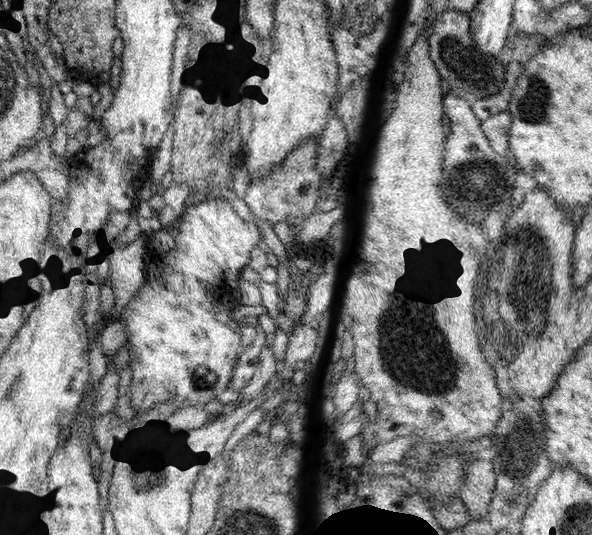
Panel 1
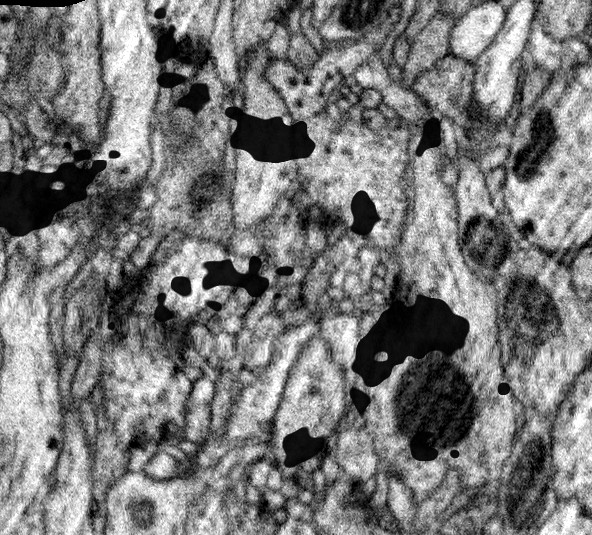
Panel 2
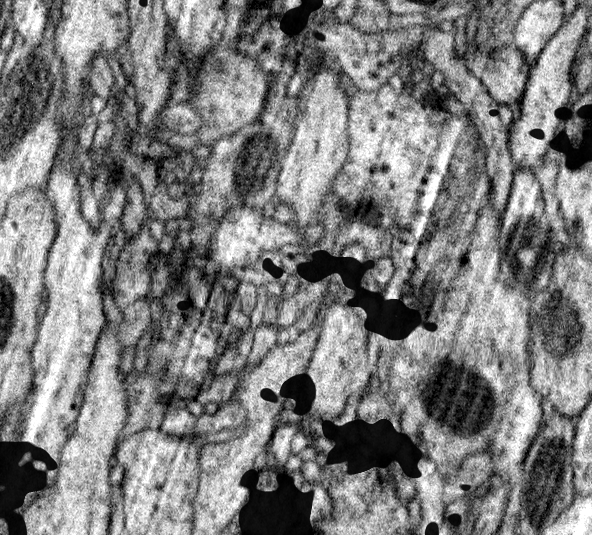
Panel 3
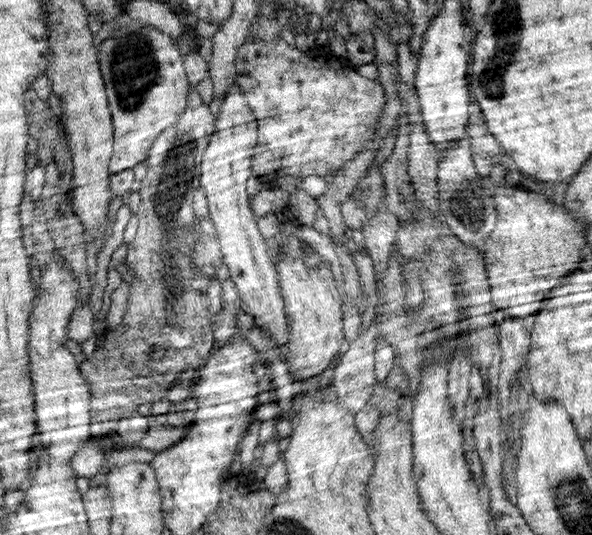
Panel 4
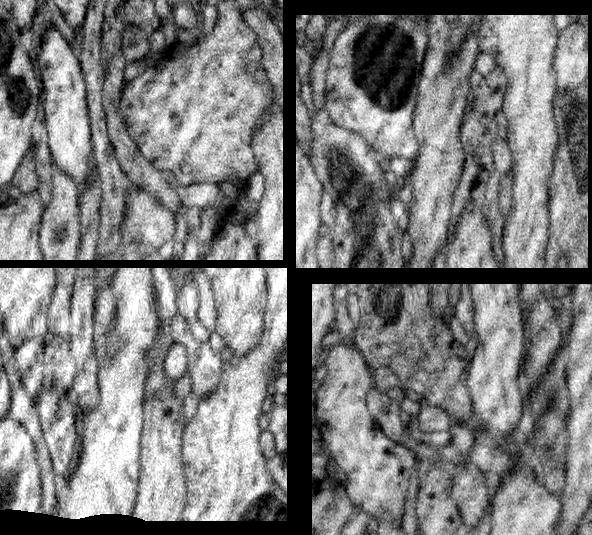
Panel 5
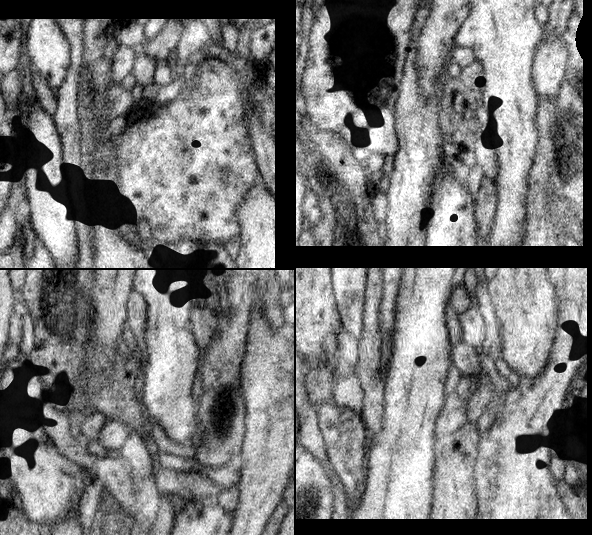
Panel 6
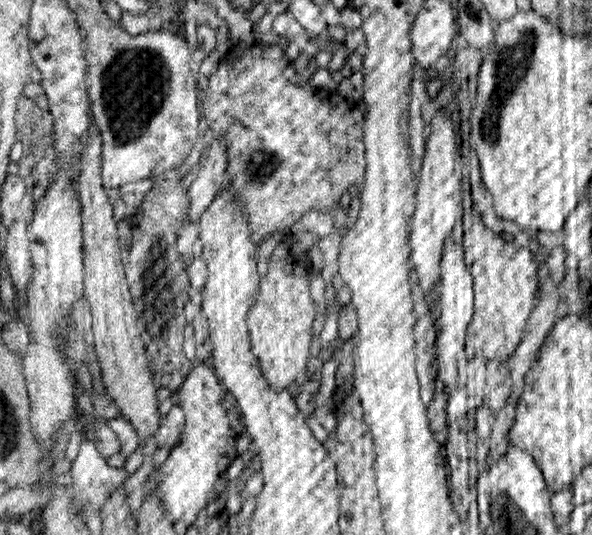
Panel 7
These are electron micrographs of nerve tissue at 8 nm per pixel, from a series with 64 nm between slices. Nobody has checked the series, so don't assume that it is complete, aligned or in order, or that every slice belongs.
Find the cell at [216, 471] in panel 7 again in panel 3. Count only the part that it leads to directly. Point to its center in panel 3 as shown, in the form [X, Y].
[224, 467]

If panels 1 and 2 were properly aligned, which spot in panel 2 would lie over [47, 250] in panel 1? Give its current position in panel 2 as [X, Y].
[6, 301]

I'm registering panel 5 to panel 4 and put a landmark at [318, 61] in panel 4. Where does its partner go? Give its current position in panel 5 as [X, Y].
[177, 59]

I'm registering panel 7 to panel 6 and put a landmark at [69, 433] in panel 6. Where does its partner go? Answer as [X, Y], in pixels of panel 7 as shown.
[152, 441]

